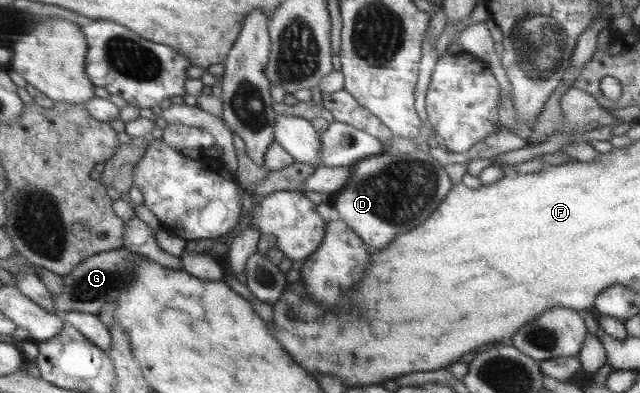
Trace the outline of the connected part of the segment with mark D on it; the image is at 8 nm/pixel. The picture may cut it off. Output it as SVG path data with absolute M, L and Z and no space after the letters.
M415 148L408 154L384 150L380 154L362 157L350 166L350 177L346 185L336 194L332 210L352 232L356 232L356 236L360 236L366 250L372 253L384 249L396 234L406 232L418 226L424 218L428 218L428 214L434 211L440 201L447 196L451 186L445 168L421 149Z

